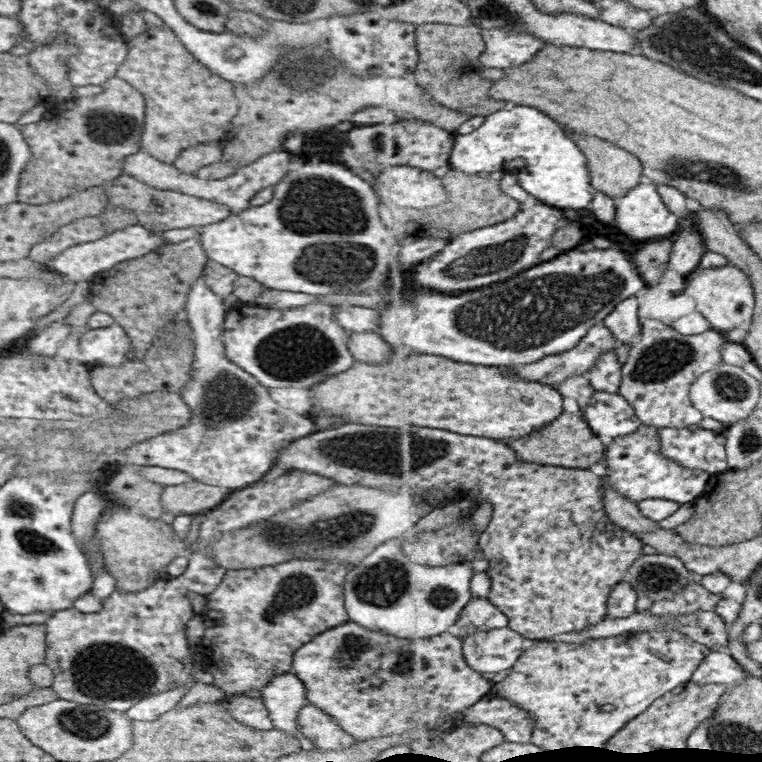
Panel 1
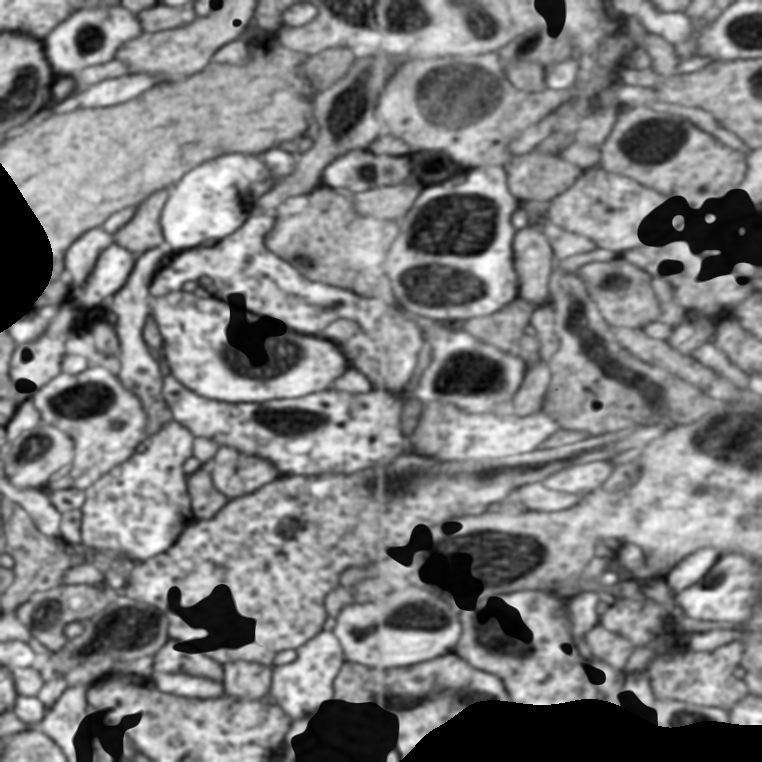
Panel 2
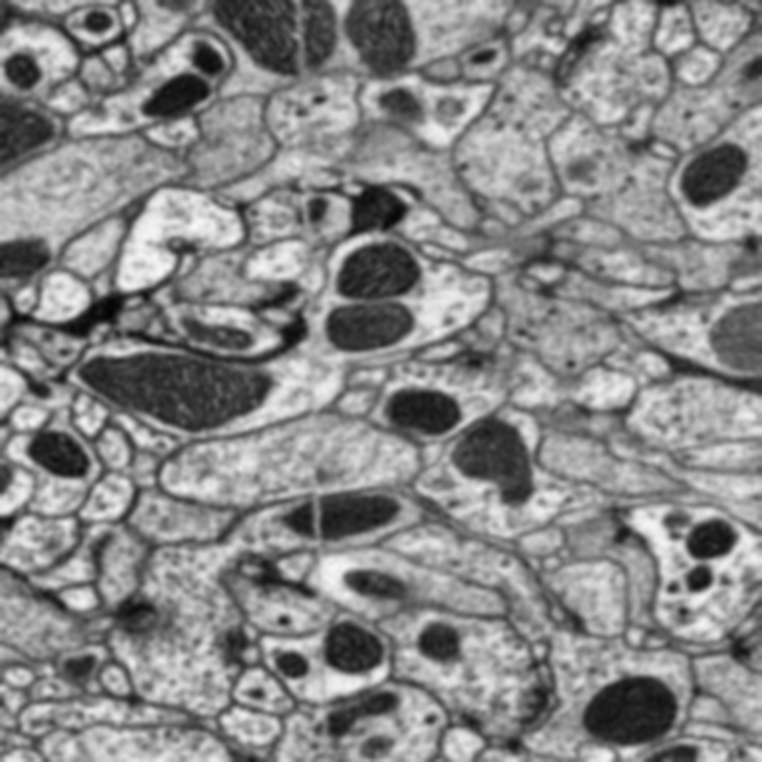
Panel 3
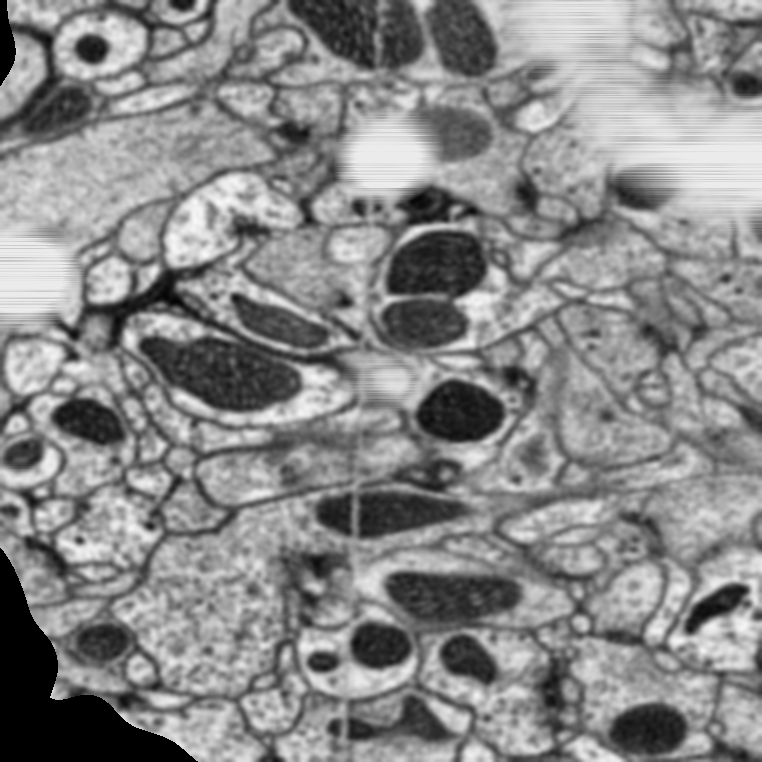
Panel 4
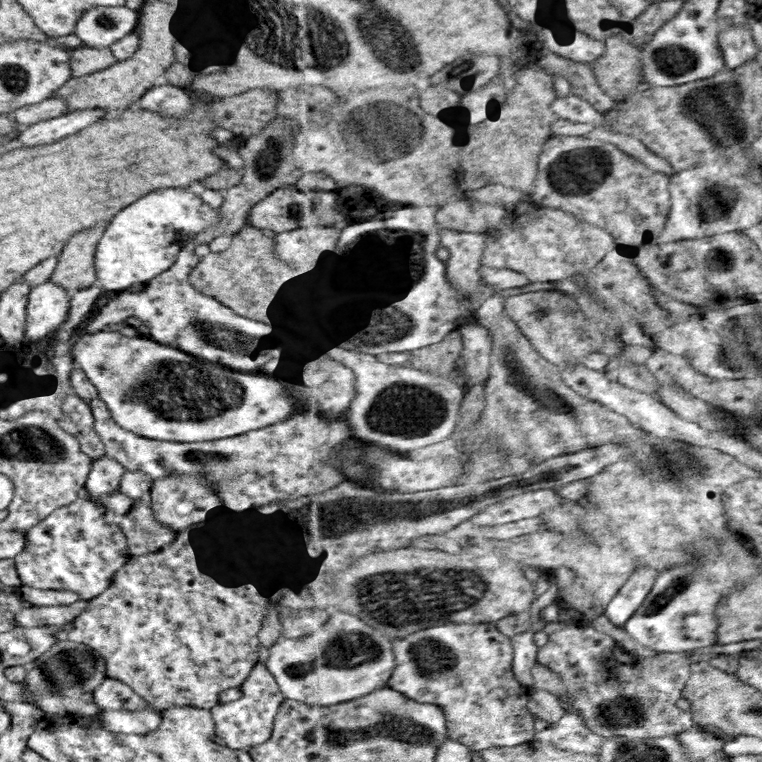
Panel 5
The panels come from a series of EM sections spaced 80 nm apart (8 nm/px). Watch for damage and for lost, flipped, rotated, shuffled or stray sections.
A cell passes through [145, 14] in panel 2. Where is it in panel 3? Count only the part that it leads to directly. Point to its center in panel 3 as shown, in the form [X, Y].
[97, 77]

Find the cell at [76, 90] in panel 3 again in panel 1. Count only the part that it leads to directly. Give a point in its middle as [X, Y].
[622, 14]

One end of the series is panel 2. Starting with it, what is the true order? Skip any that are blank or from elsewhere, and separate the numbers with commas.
2, 5, 4, 1, 3

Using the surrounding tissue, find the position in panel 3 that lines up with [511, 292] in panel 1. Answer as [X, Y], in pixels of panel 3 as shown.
[197, 371]

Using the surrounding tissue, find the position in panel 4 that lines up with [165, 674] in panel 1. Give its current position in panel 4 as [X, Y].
[597, 732]

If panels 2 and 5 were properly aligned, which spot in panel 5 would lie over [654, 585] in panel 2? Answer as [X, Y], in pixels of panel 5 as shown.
[590, 616]

